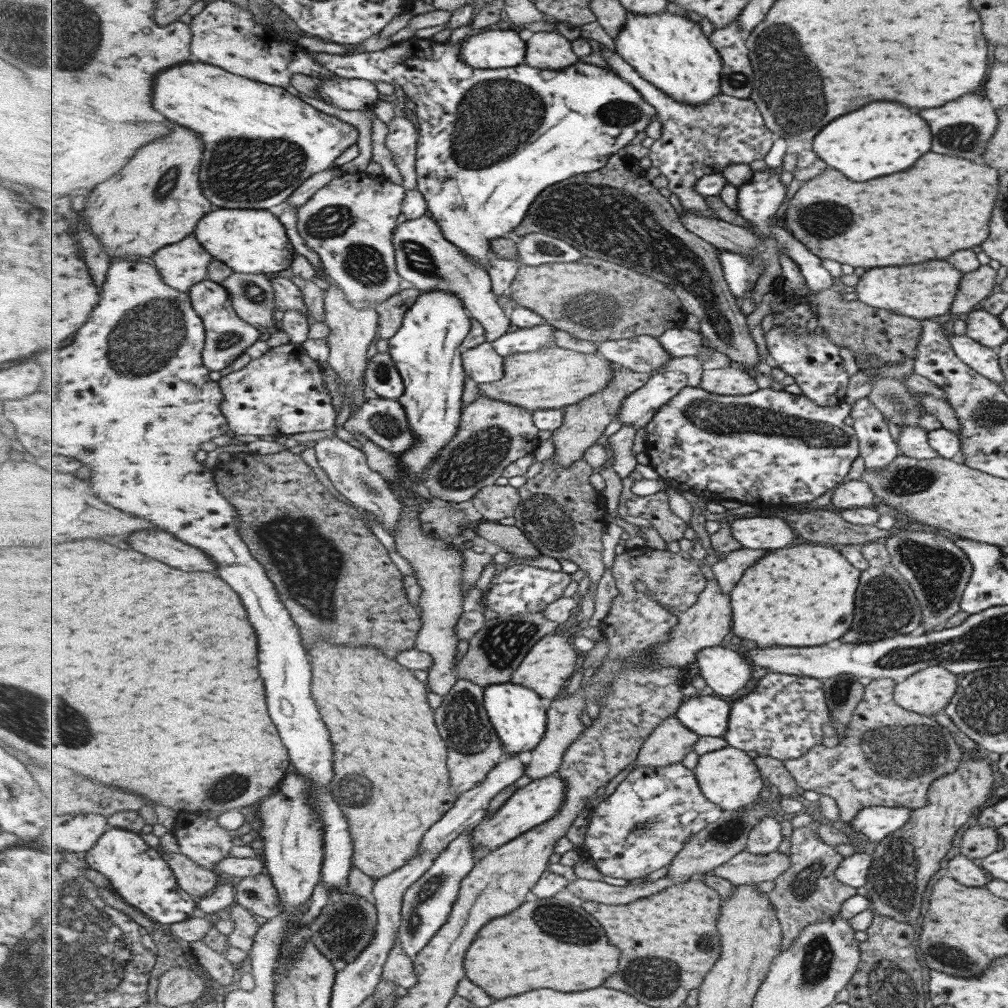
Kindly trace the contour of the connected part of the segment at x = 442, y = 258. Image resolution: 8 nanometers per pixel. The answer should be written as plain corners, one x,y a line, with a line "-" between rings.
427,214
417,220
406,220
393,232
393,242
396,243
396,270
400,276
413,285
421,293
442,291
456,295
465,305
472,319
479,320
487,332
487,341
492,343
504,336
511,329
512,320
503,313
498,303
497,294
493,293
493,282
484,264
472,260
461,247
445,238
444,230
433,216

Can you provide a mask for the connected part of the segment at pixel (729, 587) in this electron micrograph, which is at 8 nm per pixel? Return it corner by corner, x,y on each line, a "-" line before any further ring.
743,548
735,550
731,554
721,557
712,565
712,572
717,582
721,584
723,594
731,594
735,584
739,582
749,566
753,566
761,556
765,556
765,550
753,550

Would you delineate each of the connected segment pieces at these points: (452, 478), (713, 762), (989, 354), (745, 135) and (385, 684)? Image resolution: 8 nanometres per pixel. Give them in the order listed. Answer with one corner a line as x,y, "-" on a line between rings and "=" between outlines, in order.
478,395
464,408
456,438
441,450
435,464
425,472
425,485
437,498
471,503
481,489
494,485
512,462
535,454
540,445
539,430
532,410
=
733,746
701,755
699,765
694,771
704,795
724,812
737,811
760,802
759,794
767,785
757,764
753,762
753,758
747,754
747,751
739,750
=
945,330
944,334
948,338
953,354
963,364
966,364
971,370
975,370
977,374
981,374
983,378
988,378
992,383
995,382
997,386
1006,382
1001,369
999,369
996,349
974,342
965,335
948,334
=
603,44
599,48
613,70
636,87
651,106
657,108
662,134
650,147
649,158
652,166
657,167
668,179
667,188
676,194
684,209
719,220
719,216
709,208
705,195
699,193
695,186
704,176
721,173
731,164
751,164
755,160
763,160
771,152
771,146
778,136
765,123
757,102
723,93
704,105
679,102
641,76
621,54
611,52
=
319,642
313,650
313,698
317,698
317,706
321,706
321,714
333,734
333,744
335,744
335,782
333,782
333,794
337,794
337,802
345,806
345,814
349,816
351,822
351,831
353,845
355,845
355,854
353,854
353,864
360,868
364,874
367,874
373,881
377,882
385,876
390,876
395,870
403,868
413,858
421,853
421,842
427,830
431,830
433,824
437,824
449,810
456,806
461,793
455,791
452,787
452,775
448,768
449,748
448,743
441,737
440,730
437,728
436,709
431,708
427,695
429,689
424,682
415,678
415,673
403,666
397,659
389,658
375,646
331,646
327,642

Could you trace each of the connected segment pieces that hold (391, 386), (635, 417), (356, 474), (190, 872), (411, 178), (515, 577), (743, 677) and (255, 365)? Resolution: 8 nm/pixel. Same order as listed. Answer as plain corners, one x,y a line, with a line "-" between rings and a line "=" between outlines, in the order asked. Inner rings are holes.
388,351
377,352
369,359
364,376
366,388
373,390
378,397
398,400
405,395
404,378
=
663,370
661,374
652,374
643,388
624,401
617,421
621,424
631,423
637,428
646,426
657,412
676,398
688,384
688,376
685,372
=
330,436
319,439
315,446
316,458
322,470
326,473
334,488
355,506
359,506
374,514
380,526
387,531
397,530
403,518
403,503
387,483
381,473
371,469
367,462
367,455
363,449
357,449
341,438
=
169,852
162,855
176,874
180,888
196,899
211,897
219,886
215,870
199,865
183,853
=
401,113
387,124
388,132
385,146
391,154
393,162
402,175
402,185
408,190
418,190
417,184
417,144
419,130
413,122
409,122
=
518,563
497,573
483,592
480,605
498,614
515,616
543,612
545,608
563,598
565,588
571,584
571,573
=
719,645
707,647
697,653
696,660
707,689
724,698
745,688
754,675
749,660
740,649
=
299,343
269,348
262,357
226,374
218,383
225,398
221,410
228,418
230,430
237,434
257,437
319,432
327,430
336,416
333,396
323,382
321,364

